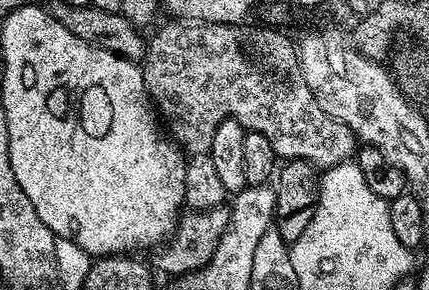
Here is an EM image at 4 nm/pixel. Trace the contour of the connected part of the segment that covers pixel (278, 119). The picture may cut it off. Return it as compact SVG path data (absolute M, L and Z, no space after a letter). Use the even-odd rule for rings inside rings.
M180 20L171 24L173 26L164 26L153 38L147 39L142 69L148 97L152 99L167 133L185 155L208 156L214 134L227 118L233 118L247 131L266 136L280 160L297 158L306 160L317 168L327 168L347 162L357 153L356 133L341 122L334 121L320 107L304 79L294 73L298 66L298 46L295 41L292 43L286 35L279 34L276 30L254 31L248 38L252 45L252 58L256 61L254 63L244 58L240 51L240 34L235 25L185 24ZM264 74L272 74L272 79L268 82Z

